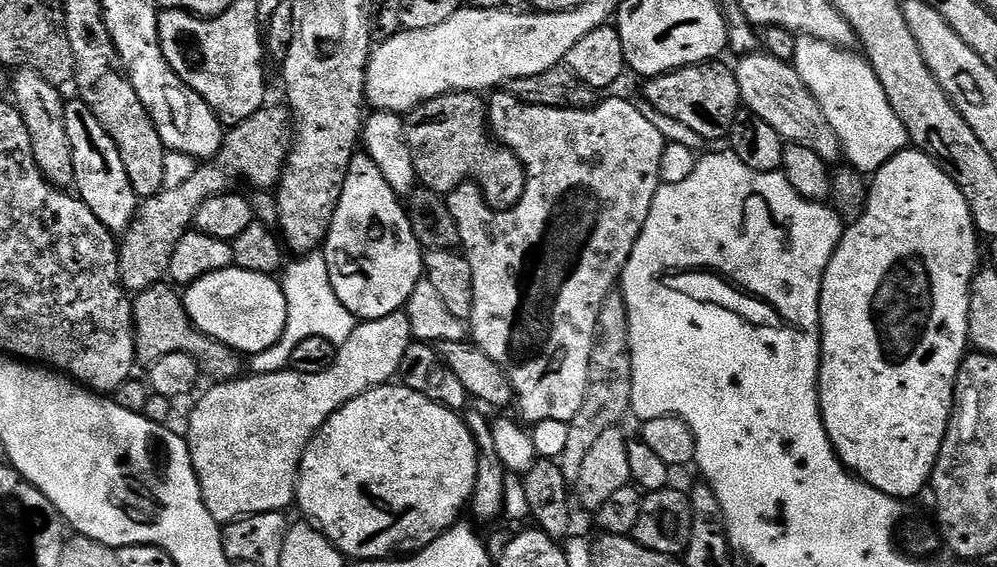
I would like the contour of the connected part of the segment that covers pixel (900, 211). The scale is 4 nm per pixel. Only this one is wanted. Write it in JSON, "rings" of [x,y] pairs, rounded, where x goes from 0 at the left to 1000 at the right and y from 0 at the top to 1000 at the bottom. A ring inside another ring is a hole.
{"rings":[[[910,259],[903,266],[881,298],[870,326],[867,370],[859,388],[848,400],[843,420],[843,432],[837,441],[832,462],[826,478],[822,506],[822,728],[828,751],[839,806],[847,817],[852,832],[873,857],[885,864],[885,871],[895,875],[904,885],[910,885],[914,875],[932,859],[935,824],[947,783],[947,767],[951,762],[951,743],[955,739],[955,714],[959,704],[959,668],[963,658],[963,642],[973,614],[971,598],[971,524],[975,504],[975,489],[979,485],[983,466],[984,418],[979,407],[979,395],[973,377],[965,335],[921,261]]]}

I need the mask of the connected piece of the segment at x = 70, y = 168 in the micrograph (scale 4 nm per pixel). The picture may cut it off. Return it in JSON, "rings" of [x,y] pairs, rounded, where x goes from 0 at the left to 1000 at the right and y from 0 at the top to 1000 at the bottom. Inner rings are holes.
{"rings":[[[22,120],[11,129],[11,155],[13,169],[11,175],[26,215],[34,279],[38,286],[42,307],[47,314],[49,325],[61,335],[71,333],[76,309],[70,265],[70,243],[66,243],[66,215],[64,213],[66,176],[65,171],[60,171],[61,157],[46,138],[42,138],[42,131],[29,120]]]}

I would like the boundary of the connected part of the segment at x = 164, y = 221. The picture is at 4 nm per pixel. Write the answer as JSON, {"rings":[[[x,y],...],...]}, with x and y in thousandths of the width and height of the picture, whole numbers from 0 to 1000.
{"rings":[[[288,189],[260,190],[251,208],[241,219],[233,219],[225,235],[221,266],[216,277],[202,287],[183,321],[183,328],[161,330],[159,339],[147,347],[137,365],[136,383],[123,411],[118,430],[118,460],[120,464],[119,494],[129,517],[144,515],[147,508],[161,499],[169,478],[169,462],[175,434],[190,407],[203,356],[216,346],[224,346],[232,325],[246,325],[249,332],[276,333],[285,305],[285,287],[295,245],[295,219]]]}

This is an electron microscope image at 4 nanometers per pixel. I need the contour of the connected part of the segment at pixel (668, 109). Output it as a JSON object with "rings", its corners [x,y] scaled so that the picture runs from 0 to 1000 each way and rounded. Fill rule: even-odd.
{"rings":[[[723,109],[694,113],[691,120],[679,120],[667,134],[656,134],[649,143],[646,169],[649,189],[663,198],[668,208],[682,215],[691,229],[696,229],[707,250],[725,249],[730,238],[740,192],[743,189],[742,160],[735,125]]]}

